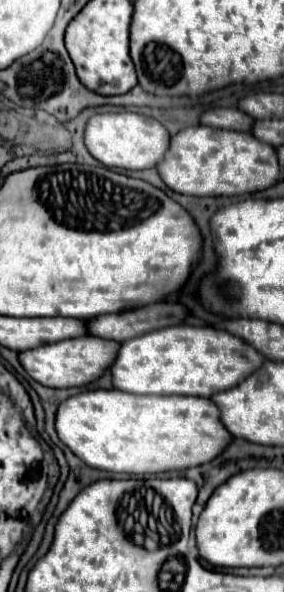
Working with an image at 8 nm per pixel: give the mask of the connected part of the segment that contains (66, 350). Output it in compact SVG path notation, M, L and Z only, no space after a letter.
M87 335L87 337L65 339L59 343L49 343L37 349L23 351L19 359L25 371L45 387L83 387L83 385L97 381L105 373L105 369L113 365L113 359L117 359L119 347L121 343L97 339L95 335Z

